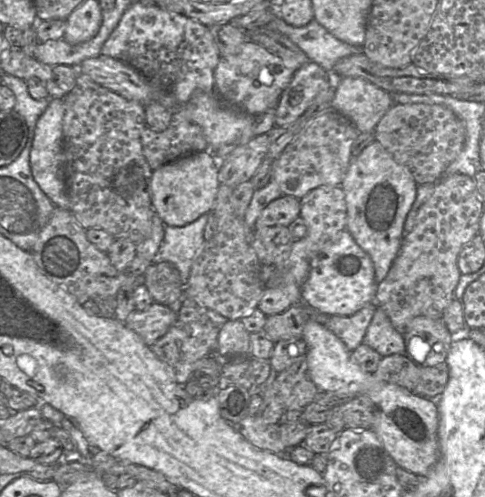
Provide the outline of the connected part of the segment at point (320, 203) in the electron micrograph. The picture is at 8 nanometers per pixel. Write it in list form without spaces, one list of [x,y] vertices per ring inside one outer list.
[[[321,186],[300,199],[300,216],[306,221],[307,233],[303,238],[293,239],[289,257],[283,264],[276,266],[279,283],[271,288],[265,288],[257,305],[266,316],[280,314],[294,305],[304,303],[301,288],[310,273],[310,261],[324,243],[345,230],[347,225],[347,206],[345,193],[341,186]]]

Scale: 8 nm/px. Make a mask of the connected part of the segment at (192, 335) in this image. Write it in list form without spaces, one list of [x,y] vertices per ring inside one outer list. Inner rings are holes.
[[[210,319],[203,325],[172,325],[152,346],[152,352],[171,367],[176,381],[184,385],[197,362],[216,352],[219,327]]]

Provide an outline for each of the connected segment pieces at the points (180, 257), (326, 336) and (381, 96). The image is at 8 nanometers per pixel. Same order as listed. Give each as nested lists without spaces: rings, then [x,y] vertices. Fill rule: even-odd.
[[[205,213],[183,227],[165,226],[157,259],[172,263],[177,268],[184,286],[188,282],[194,261],[205,246],[203,234],[208,219],[209,213]]]
[[[309,319],[303,329],[308,373],[319,390],[347,396],[368,396],[375,404],[373,430],[397,466],[419,477],[426,476],[440,458],[438,439],[439,412],[436,400],[378,379],[363,371],[351,359],[343,341],[321,323]]]
[[[341,77],[331,108],[347,117],[359,133],[371,133],[393,105],[386,90],[362,78]]]

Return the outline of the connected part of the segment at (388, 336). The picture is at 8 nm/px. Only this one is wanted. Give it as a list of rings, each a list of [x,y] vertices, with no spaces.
[[[379,306],[376,308],[362,343],[370,346],[382,357],[406,352],[403,334],[393,327],[389,317]]]

